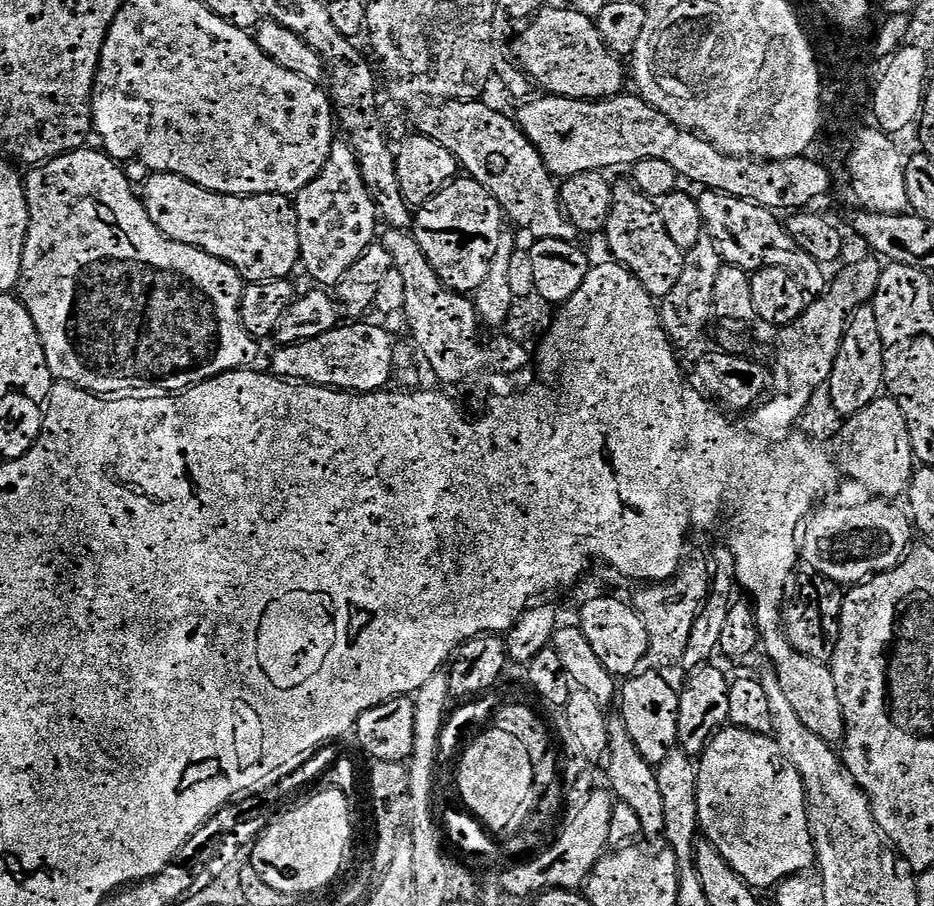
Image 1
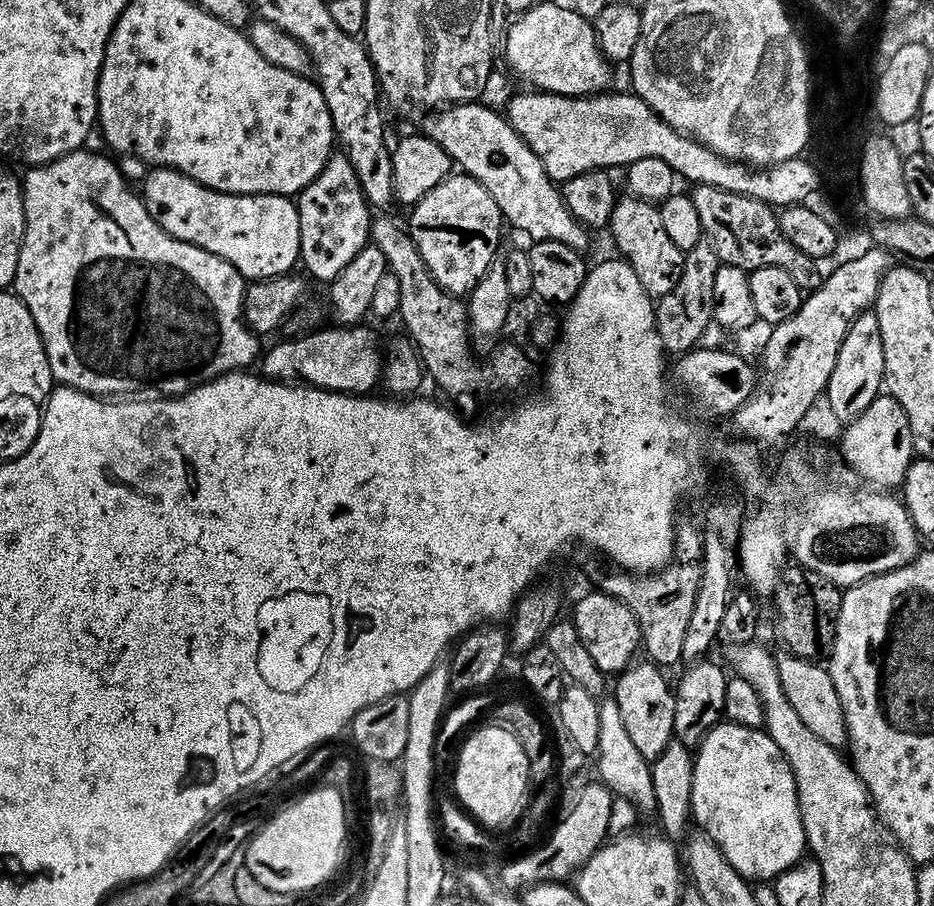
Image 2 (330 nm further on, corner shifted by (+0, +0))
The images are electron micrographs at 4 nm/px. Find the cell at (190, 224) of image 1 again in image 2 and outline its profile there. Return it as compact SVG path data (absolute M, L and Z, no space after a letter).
M167 168L152 170L144 184L142 199L149 214L174 238L190 242L226 262L230 262L244 275L245 281L272 280L275 276L286 276L293 271L300 259L300 210L286 196L231 196L225 192L212 192L203 188L181 172Z

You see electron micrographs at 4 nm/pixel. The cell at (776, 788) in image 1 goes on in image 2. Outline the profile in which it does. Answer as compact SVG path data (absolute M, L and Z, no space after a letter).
M721 722L700 741L698 751L692 766L692 814L695 823L700 823L704 827L701 829L720 847L730 866L734 866L734 870L738 870L738 874L749 882L774 882L781 874L801 863L809 847L800 813L795 774L790 762L768 733Z

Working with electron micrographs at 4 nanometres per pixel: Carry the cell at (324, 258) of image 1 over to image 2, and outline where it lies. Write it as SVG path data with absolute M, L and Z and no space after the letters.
M333 155L324 167L324 173L300 193L298 207L303 267L308 267L309 274L316 280L334 282L346 266L359 260L362 250L369 247L372 240L374 212L360 191L351 159L347 155Z

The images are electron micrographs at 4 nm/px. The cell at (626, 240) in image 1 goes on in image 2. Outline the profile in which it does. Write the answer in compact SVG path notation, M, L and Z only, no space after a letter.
M635 198L627 199L621 199L617 203L610 225L610 232L616 235L616 244L620 247L619 255L632 265L649 296L671 297L684 273L685 253L680 252L678 246L674 246L674 242L670 242L663 228L659 207Z

